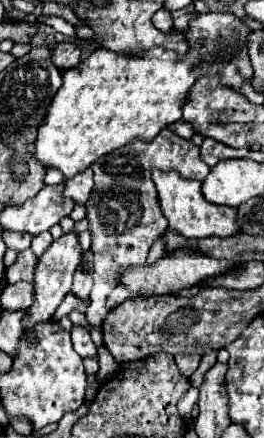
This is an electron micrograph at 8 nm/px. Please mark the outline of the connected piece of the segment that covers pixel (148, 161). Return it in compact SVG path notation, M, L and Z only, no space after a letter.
M165 127L153 141L127 143L95 161L91 169L95 173L95 187L85 207L89 231L93 235L91 249L95 255L95 285L91 289L91 305L85 311L85 317L91 327L101 327L109 311L105 297L119 285L115 283L115 279L119 279L119 271L123 271L123 267L139 267L139 263L145 263L149 247L167 227L167 217L159 207L151 171L177 171L183 179L203 181L209 173L209 167L201 161L197 145L175 137Z

